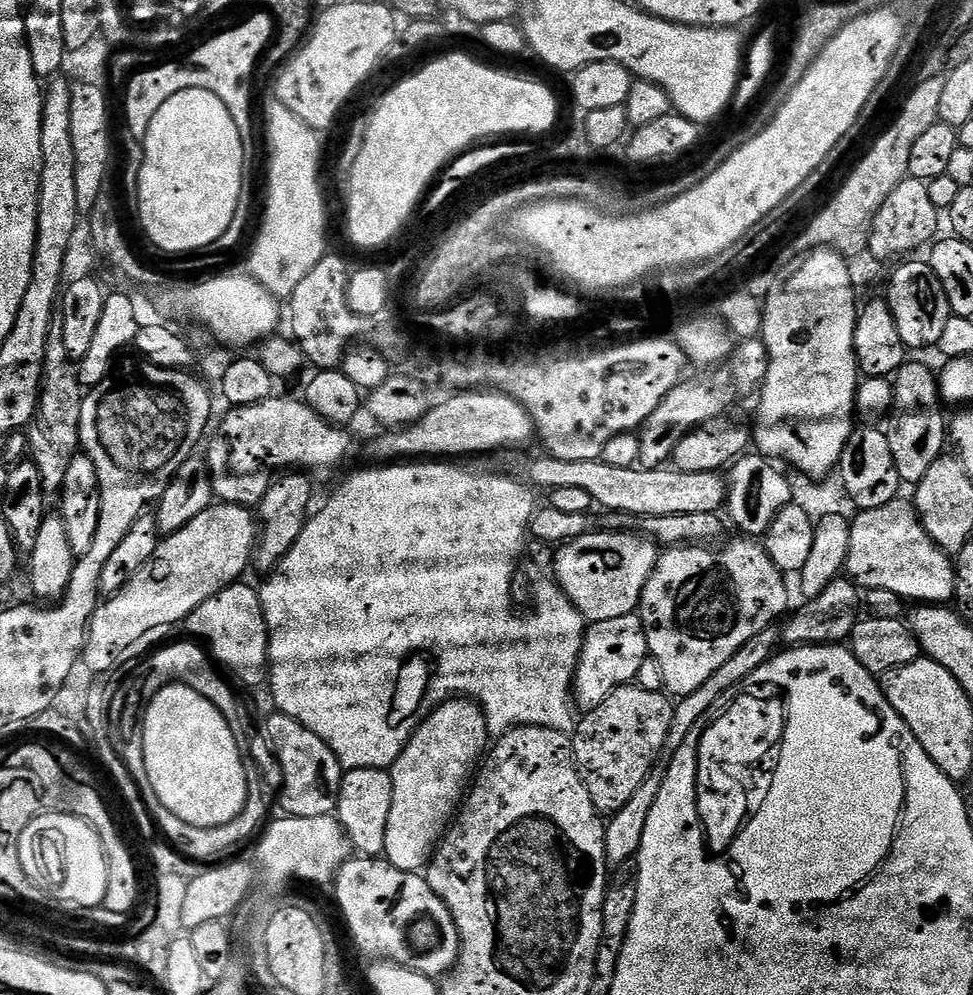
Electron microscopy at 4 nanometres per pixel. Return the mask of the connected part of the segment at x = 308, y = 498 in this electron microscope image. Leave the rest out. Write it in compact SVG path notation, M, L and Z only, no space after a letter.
M292 470L287 474L271 481L264 495L264 499L258 505L258 516L262 523L258 528L258 543L252 551L251 567L257 568L261 574L272 572L286 558L290 546L298 542L298 534L302 534L304 523L310 515L308 507L312 504L312 484L307 475L300 470Z

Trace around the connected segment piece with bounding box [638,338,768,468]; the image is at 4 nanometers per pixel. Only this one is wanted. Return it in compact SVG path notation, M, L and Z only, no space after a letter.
M763 339L746 340L735 345L734 351L723 364L719 365L709 376L701 380L688 380L677 384L666 398L650 414L638 432L639 467L658 468L667 465L672 459L674 446L693 428L707 424L725 415L724 412L739 396L748 396L757 391L766 378L768 369L768 351Z

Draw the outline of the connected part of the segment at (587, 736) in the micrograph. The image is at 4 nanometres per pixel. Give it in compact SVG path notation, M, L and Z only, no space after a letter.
M633 682L616 688L606 702L587 709L579 717L570 740L572 754L597 812L617 812L634 798L634 790L642 786L660 758L660 751L670 734L673 707L673 701L664 692L642 690Z

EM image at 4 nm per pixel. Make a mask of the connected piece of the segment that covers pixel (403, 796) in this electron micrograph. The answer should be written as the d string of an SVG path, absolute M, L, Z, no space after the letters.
M448 700L419 724L390 769L394 802L390 802L390 822L386 822L384 860L407 872L420 874L427 869L489 748L486 718L475 700Z

